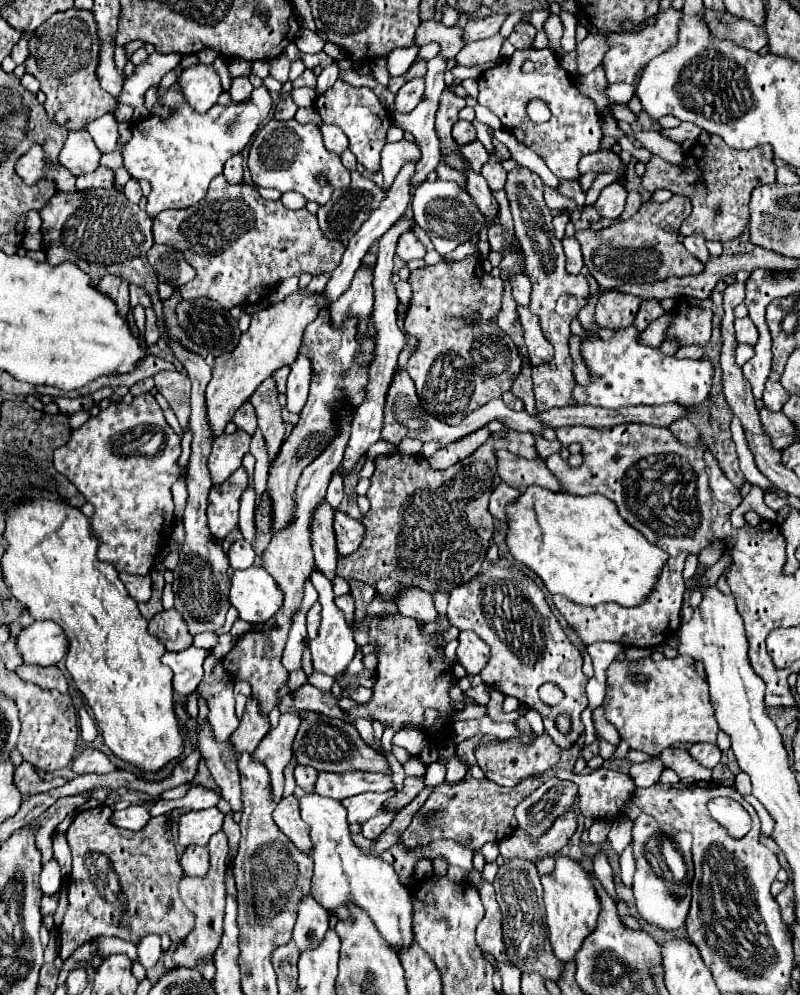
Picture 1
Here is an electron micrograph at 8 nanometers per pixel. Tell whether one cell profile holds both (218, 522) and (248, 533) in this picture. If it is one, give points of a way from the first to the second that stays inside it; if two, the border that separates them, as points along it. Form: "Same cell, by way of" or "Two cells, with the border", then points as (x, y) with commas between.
Two cells, with the border (238, 528), (238, 512), (240, 509), (240, 498), (243, 494), (243, 491), (245, 491), (245, 489), (248, 487), (248, 484), (251, 482)

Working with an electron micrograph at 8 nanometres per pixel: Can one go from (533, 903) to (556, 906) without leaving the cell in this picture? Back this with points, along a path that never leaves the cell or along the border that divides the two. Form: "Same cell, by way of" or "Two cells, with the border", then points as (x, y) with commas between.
Two cells, with the border (541, 876), (542, 896), (546, 912), (545, 919), (548, 927), (548, 936), (551, 940), (552, 952), (561, 961), (565, 962)

